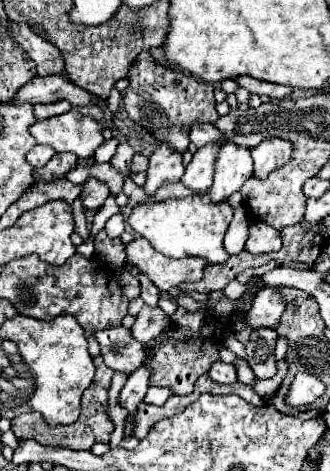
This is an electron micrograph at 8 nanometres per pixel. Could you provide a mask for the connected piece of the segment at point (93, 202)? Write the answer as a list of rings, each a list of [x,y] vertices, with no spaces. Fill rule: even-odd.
[[[88,179],[84,183],[84,191],[82,191],[82,203],[86,209],[100,209],[104,205],[104,201],[108,199],[110,189],[106,183],[98,181],[98,179]]]

